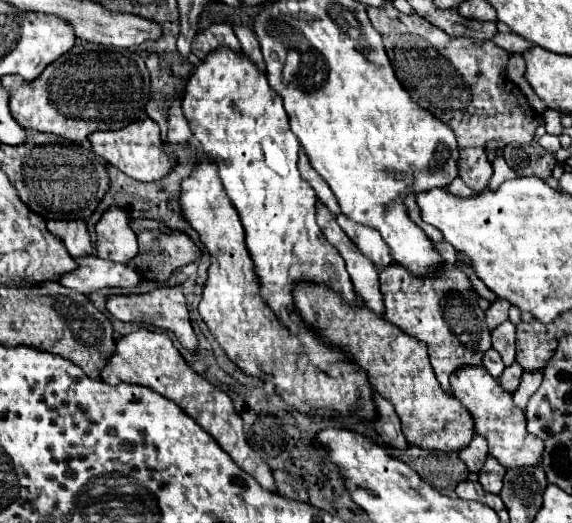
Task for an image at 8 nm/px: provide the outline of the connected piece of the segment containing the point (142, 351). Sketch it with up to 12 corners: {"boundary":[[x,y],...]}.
{"boundary":[[166,332],[116,344],[102,380],[152,388],[180,406],[262,488],[232,400],[196,374]]}

